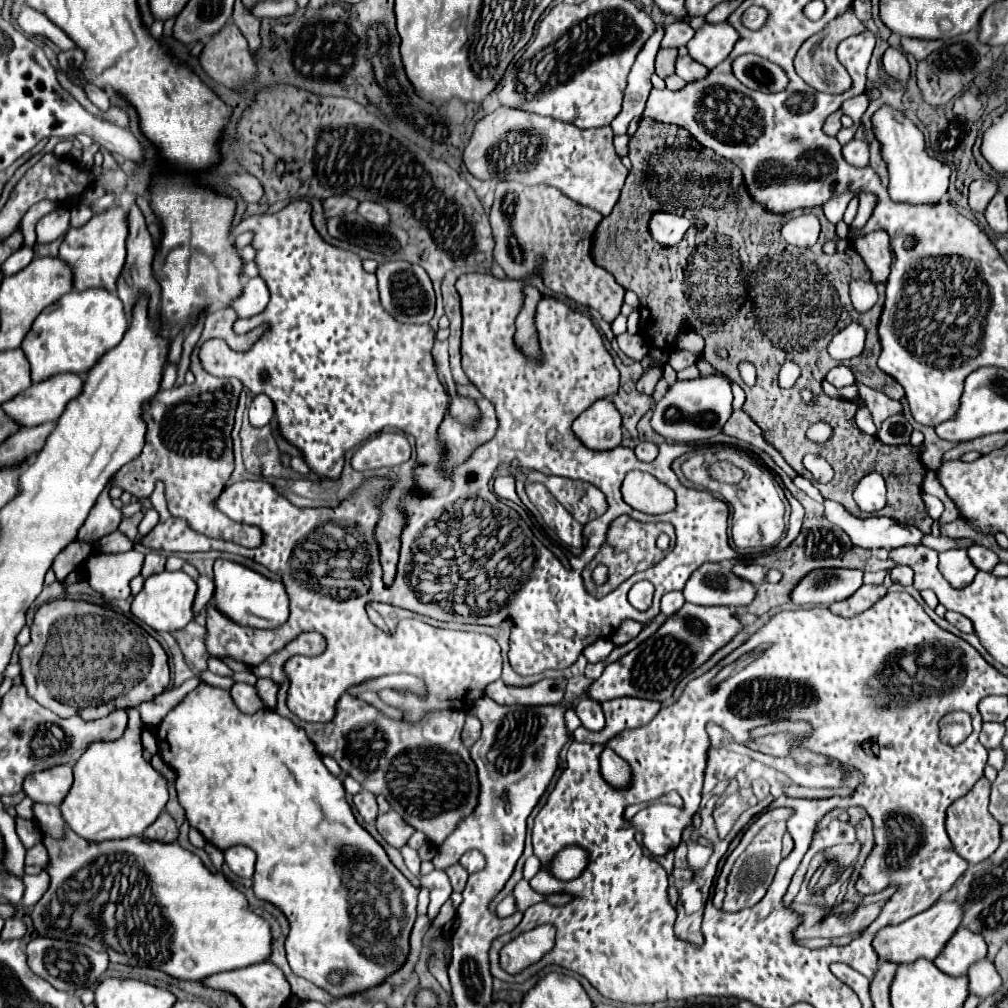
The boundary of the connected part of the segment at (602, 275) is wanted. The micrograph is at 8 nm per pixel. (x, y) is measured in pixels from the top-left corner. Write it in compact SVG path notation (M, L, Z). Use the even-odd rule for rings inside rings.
M503 181L495 189L489 219L495 239L493 259L503 267L507 279L525 277L533 271L537 255L545 255L551 261L545 261L541 277L551 291L567 295L579 305L597 309L609 323L621 313L625 289L591 259L591 237L603 219L601 213L577 205L565 193L549 185L525 187L521 183Z

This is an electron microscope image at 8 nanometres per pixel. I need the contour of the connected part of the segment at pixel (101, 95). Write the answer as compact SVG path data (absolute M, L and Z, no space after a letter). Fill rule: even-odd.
M87 83L87 85L85 85L85 93L87 93L87 97L93 101L93 105L95 105L99 111L103 111L103 113L109 111L109 107L111 107L111 105L109 105L109 95L107 95L103 89Z

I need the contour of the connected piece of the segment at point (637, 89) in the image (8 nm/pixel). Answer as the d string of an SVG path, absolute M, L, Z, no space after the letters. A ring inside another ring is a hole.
M657 27L653 37L645 43L645 49L641 49L641 53L637 55L637 61L629 73L629 83L623 91L623 111L619 113L619 117L615 117L615 121L611 125L615 135L627 133L629 123L637 115L643 115L643 111L645 111L645 103L647 103L647 97L651 91L651 75L655 73L653 63L655 63L657 51L659 51L661 37L663 37L663 27Z

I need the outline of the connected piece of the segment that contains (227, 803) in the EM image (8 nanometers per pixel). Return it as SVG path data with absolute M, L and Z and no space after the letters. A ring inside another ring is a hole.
M201 683L195 691L191 691L163 721L165 727L159 725L155 733L159 755L177 771L175 787L177 795L181 791L179 803L185 809L191 827L201 831L203 837L219 849L227 849L239 843L255 851L257 845L253 891L259 899L277 905L289 919L291 929L285 949L293 973L319 985L329 995L339 999L377 987L397 969L401 969L409 955L409 935L417 917L415 907L419 889L409 883L409 879L389 861L389 857L385 863L383 847L357 823L349 803L345 801L341 779L333 777L327 771L321 755L317 753L305 731L293 725L289 719L273 713L271 709L257 711L255 715L243 715L233 705L229 691L211 687L207 683ZM355 855L371 855L377 865L387 867L395 887L401 891L403 911L405 915L409 913L409 921L403 923L403 933L379 931L379 935L375 935L367 929L359 931L361 925L353 925L349 887L343 883L343 863ZM333 969L349 971L351 979L345 979L345 983L339 987L331 985L327 981L327 975Z

